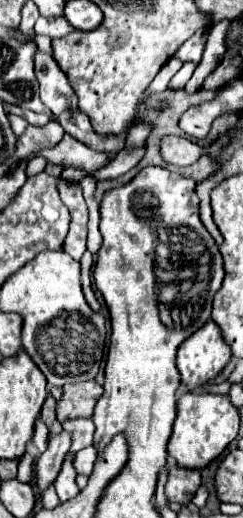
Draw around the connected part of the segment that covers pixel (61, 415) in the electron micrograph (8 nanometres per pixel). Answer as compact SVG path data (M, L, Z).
M96 380L66 384L64 396L56 408L58 420L64 422L68 418L90 418L96 400L102 394L104 394L104 388Z

